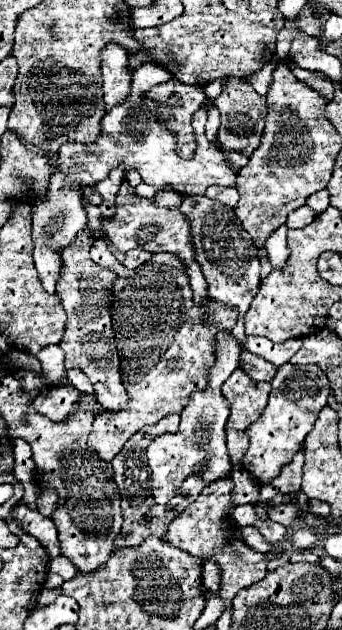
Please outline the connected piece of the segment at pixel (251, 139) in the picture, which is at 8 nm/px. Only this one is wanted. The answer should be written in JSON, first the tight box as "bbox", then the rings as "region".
{"bbox":[214,78,266,156],"region":[[[228,78],[226,88],[214,100],[214,106],[222,114],[222,124],[220,124],[220,130],[218,130],[218,144],[220,144],[220,148],[238,150],[238,152],[250,156],[258,148],[260,136],[262,136],[262,130],[264,130],[266,98],[260,96],[258,92],[254,92],[254,88],[248,82],[240,80],[240,78]]]}

